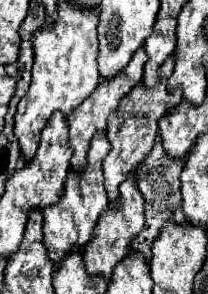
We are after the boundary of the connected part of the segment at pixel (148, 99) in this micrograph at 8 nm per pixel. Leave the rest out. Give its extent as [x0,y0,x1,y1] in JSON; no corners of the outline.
[104,59,182,207]

